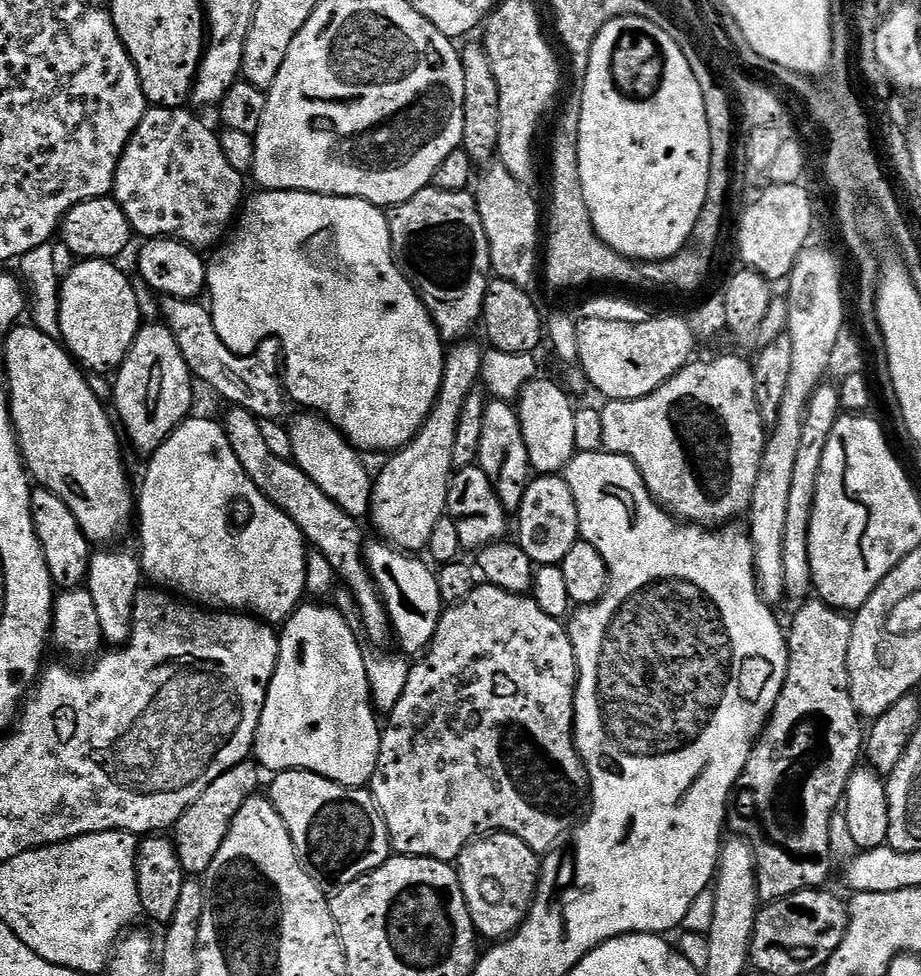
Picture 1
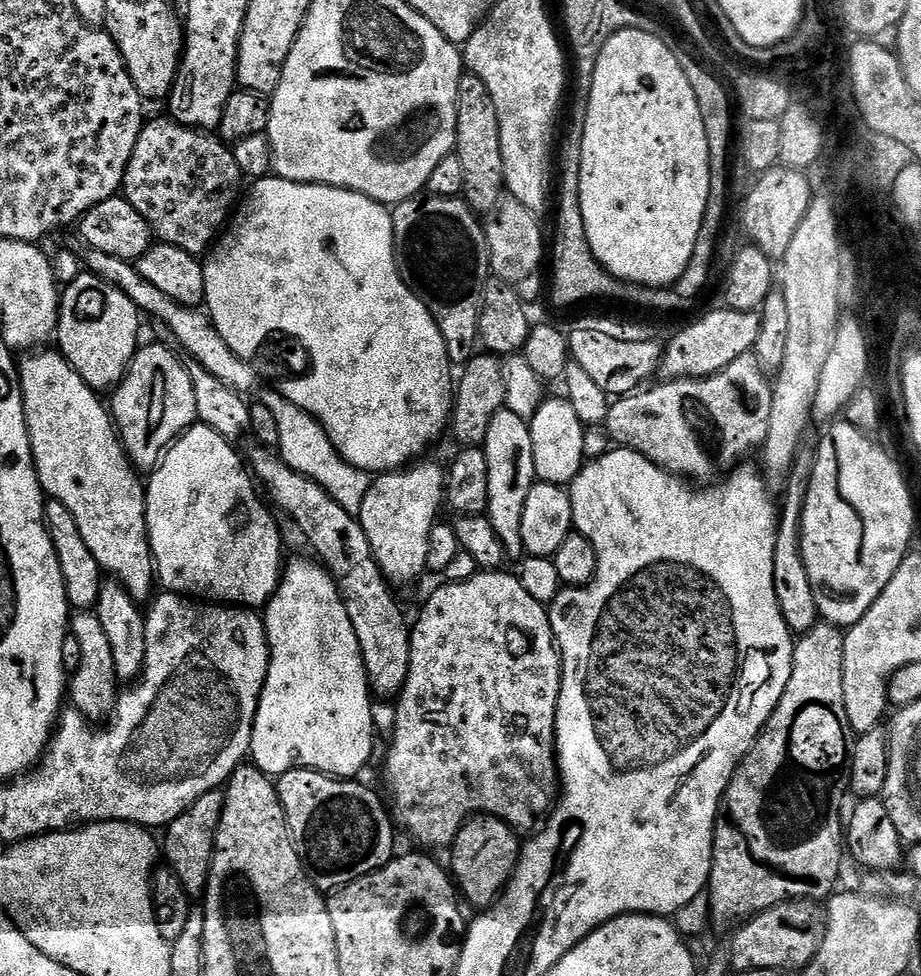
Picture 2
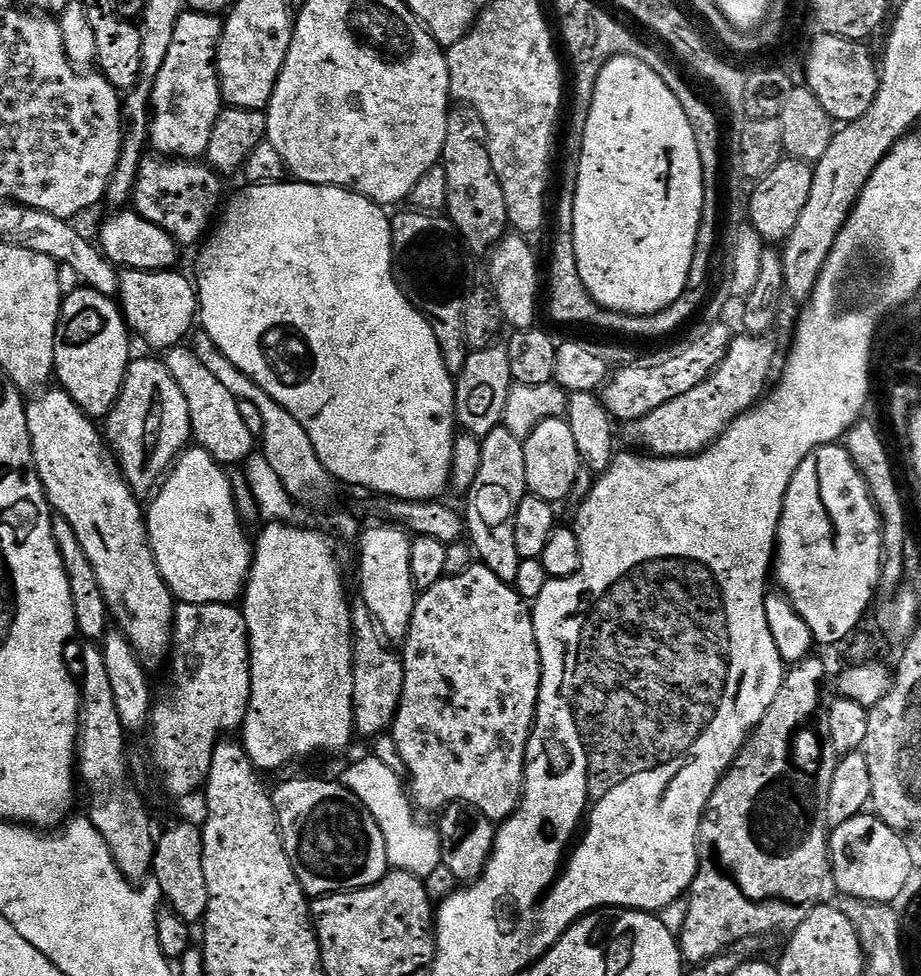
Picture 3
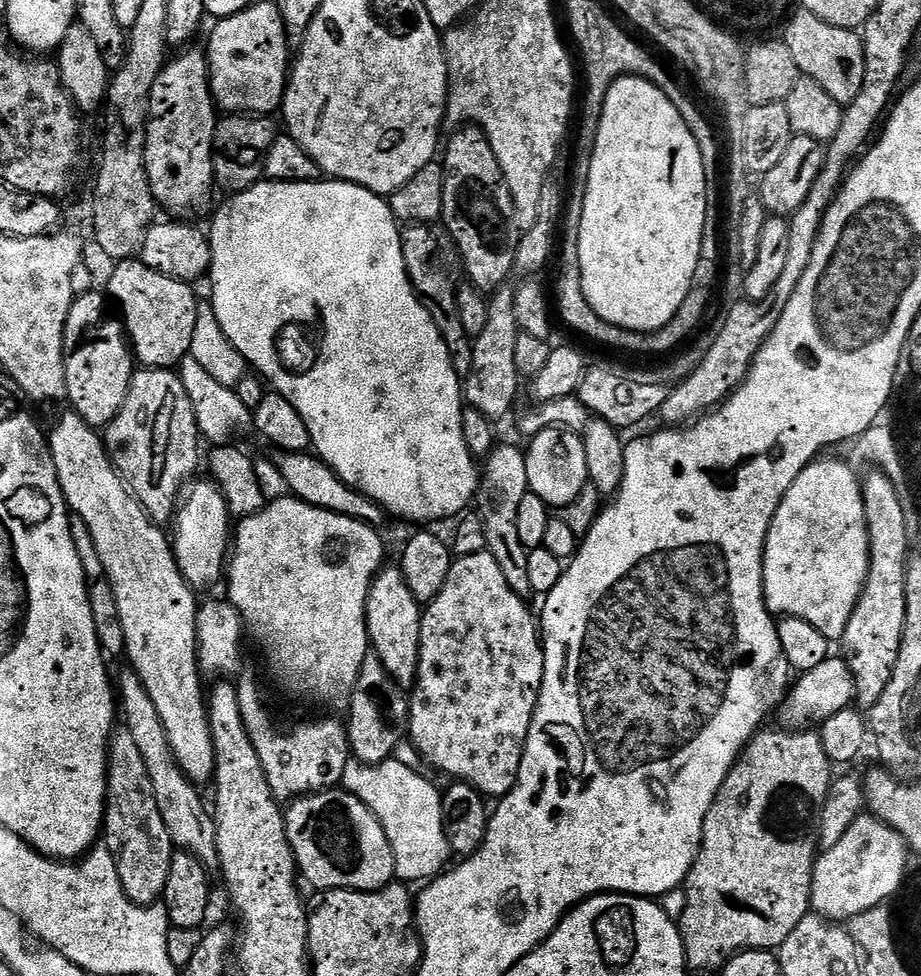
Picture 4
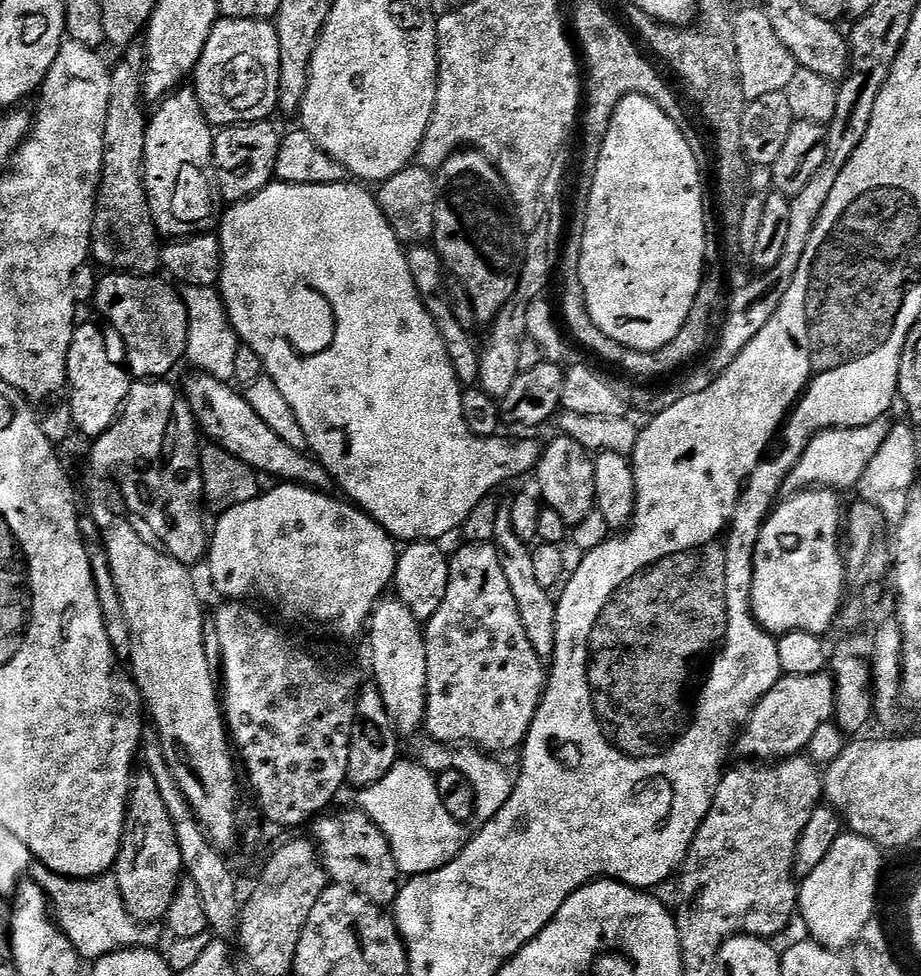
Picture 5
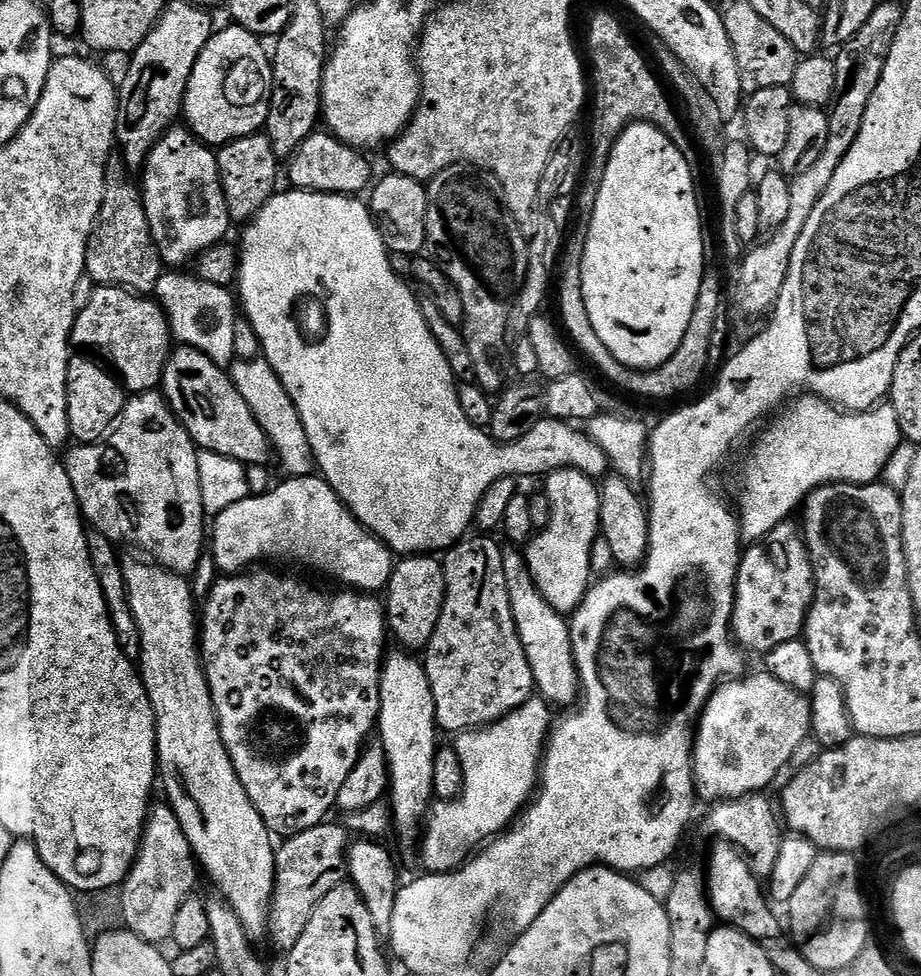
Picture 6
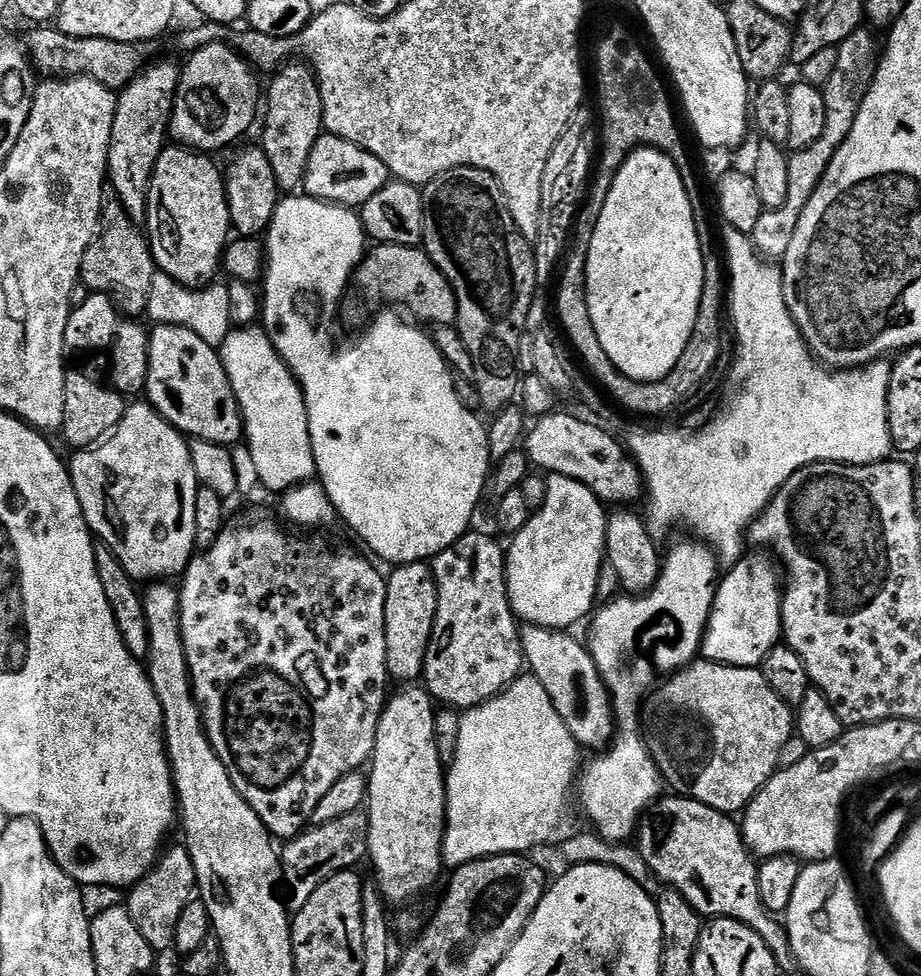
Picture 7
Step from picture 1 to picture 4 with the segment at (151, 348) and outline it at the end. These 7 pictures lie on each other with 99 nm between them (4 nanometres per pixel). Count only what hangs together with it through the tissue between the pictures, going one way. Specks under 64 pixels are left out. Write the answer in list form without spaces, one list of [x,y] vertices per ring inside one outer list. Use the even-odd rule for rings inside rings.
[[[167,368],[137,371],[128,387],[122,410],[112,419],[102,439],[117,472],[144,511],[157,524],[167,525],[167,520],[169,523],[178,511],[178,501],[182,496],[180,487],[193,479],[191,476],[200,464],[202,445],[194,406],[179,375]]]

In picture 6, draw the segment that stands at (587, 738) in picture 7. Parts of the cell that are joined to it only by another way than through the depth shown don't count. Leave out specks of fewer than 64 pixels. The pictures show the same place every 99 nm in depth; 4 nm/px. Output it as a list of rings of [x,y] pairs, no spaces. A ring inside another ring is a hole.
[[[512,546],[505,547],[502,570],[506,570],[510,610],[516,619],[518,638],[522,638],[522,650],[526,650],[526,662],[530,662],[530,670],[534,674],[535,691],[549,705],[571,705],[578,692],[578,677],[572,649],[572,630],[565,613],[559,612],[557,608],[550,606],[550,602],[546,602],[546,598],[542,598],[528,574],[528,561],[523,551]]]

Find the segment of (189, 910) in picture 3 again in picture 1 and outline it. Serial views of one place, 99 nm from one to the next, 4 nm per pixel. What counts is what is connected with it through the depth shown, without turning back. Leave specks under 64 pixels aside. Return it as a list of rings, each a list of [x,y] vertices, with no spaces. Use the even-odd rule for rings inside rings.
[[[245,762],[226,770],[222,778],[210,782],[206,790],[178,818],[174,825],[174,843],[178,862],[182,862],[185,873],[192,878],[200,878],[210,870],[210,862],[218,858],[218,850],[222,850],[222,842],[226,842],[226,834],[230,834],[230,826],[234,818],[249,796],[257,791],[260,784],[261,769],[255,763]],[[253,764],[253,765],[252,765]]]

